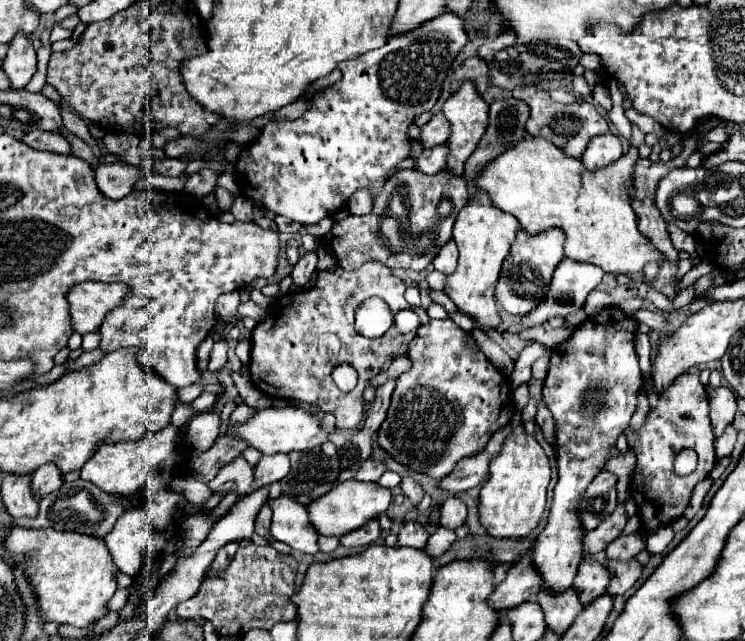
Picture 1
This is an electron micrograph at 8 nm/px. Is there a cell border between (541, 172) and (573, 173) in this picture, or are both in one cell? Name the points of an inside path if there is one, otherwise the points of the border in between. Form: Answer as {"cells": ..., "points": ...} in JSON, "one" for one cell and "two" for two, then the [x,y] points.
{"cells":"one","points":[[557,169]]}

